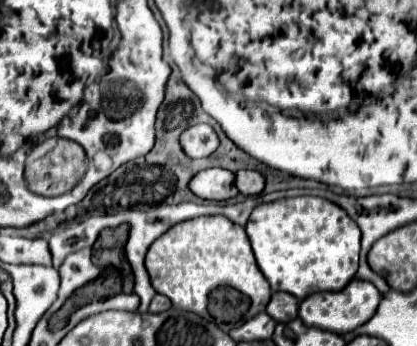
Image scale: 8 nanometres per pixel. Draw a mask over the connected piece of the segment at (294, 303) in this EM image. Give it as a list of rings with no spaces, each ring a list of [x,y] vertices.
[[[273,293],[269,305],[267,305],[267,315],[273,317],[275,321],[293,321],[299,311],[299,301],[291,293]]]

